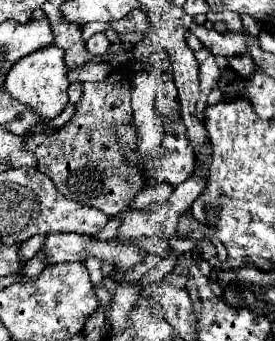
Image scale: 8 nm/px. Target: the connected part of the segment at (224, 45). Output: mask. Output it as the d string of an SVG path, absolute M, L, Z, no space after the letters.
M192 25L190 31L214 53L214 55L226 55L226 57L236 57L248 51L246 45L246 33L234 33L234 31L226 31L226 33L218 33L214 29L206 29L200 25Z

